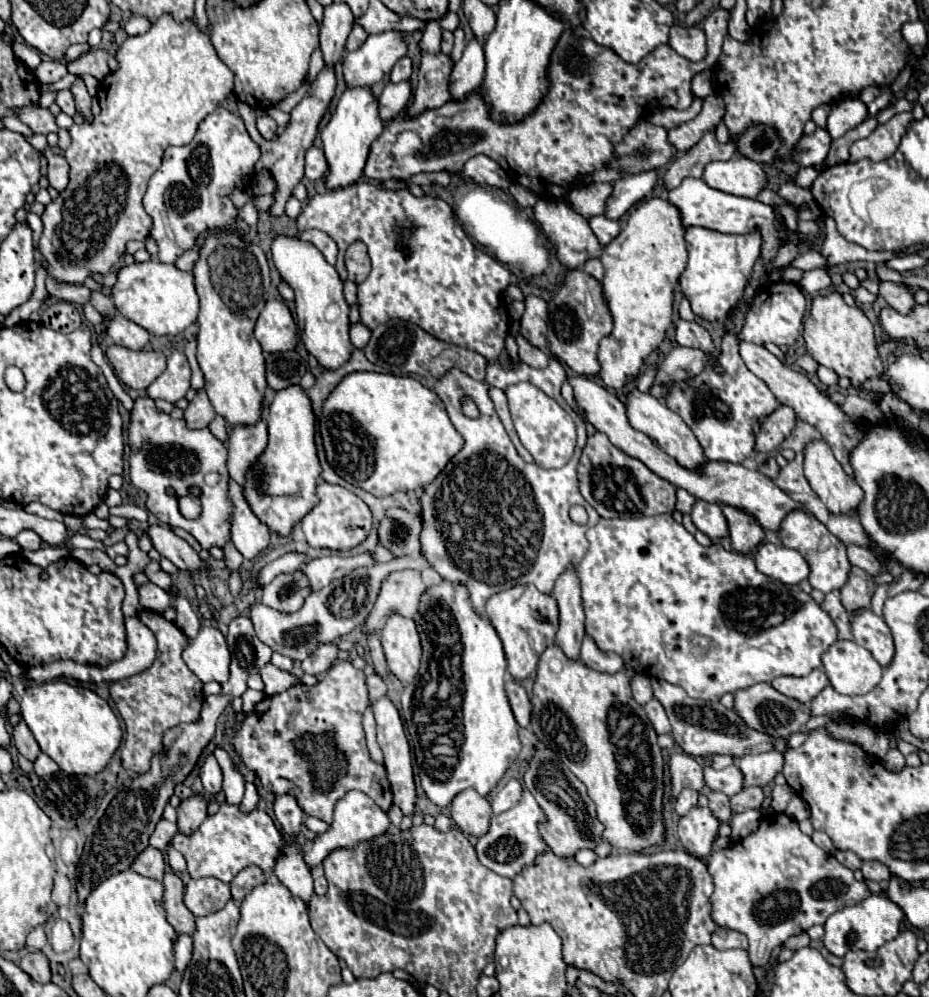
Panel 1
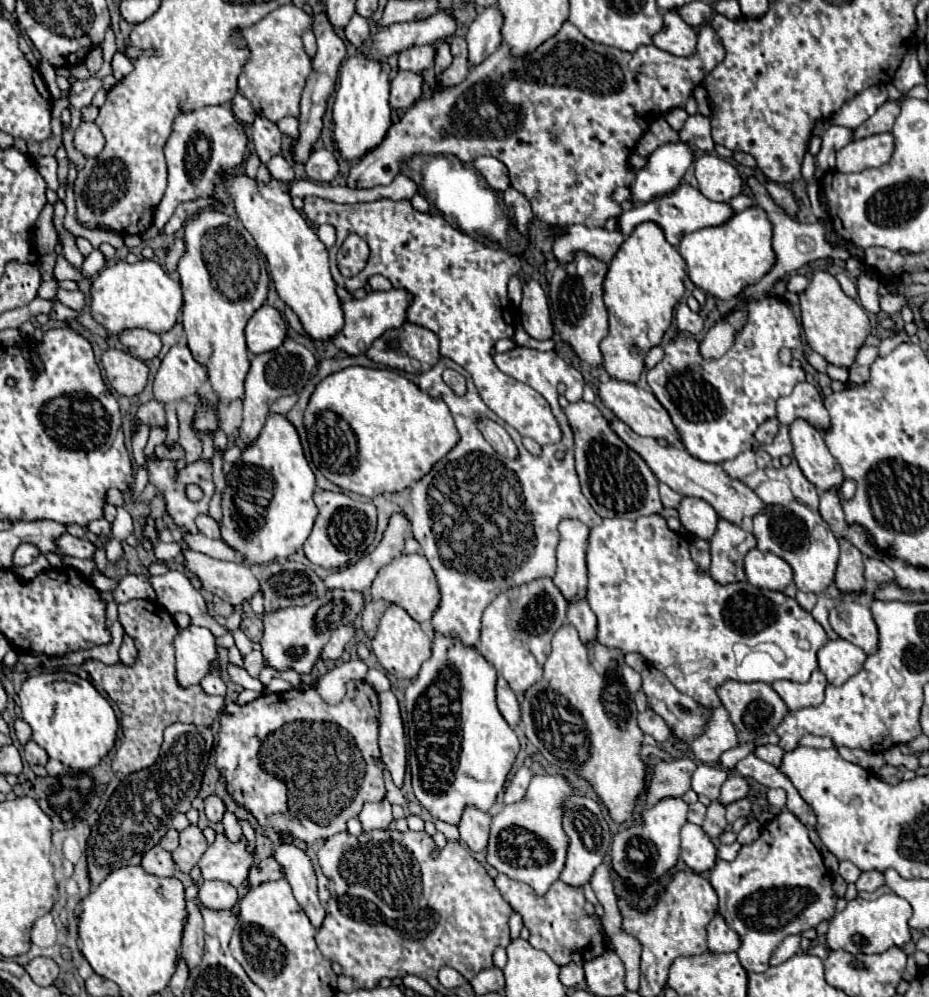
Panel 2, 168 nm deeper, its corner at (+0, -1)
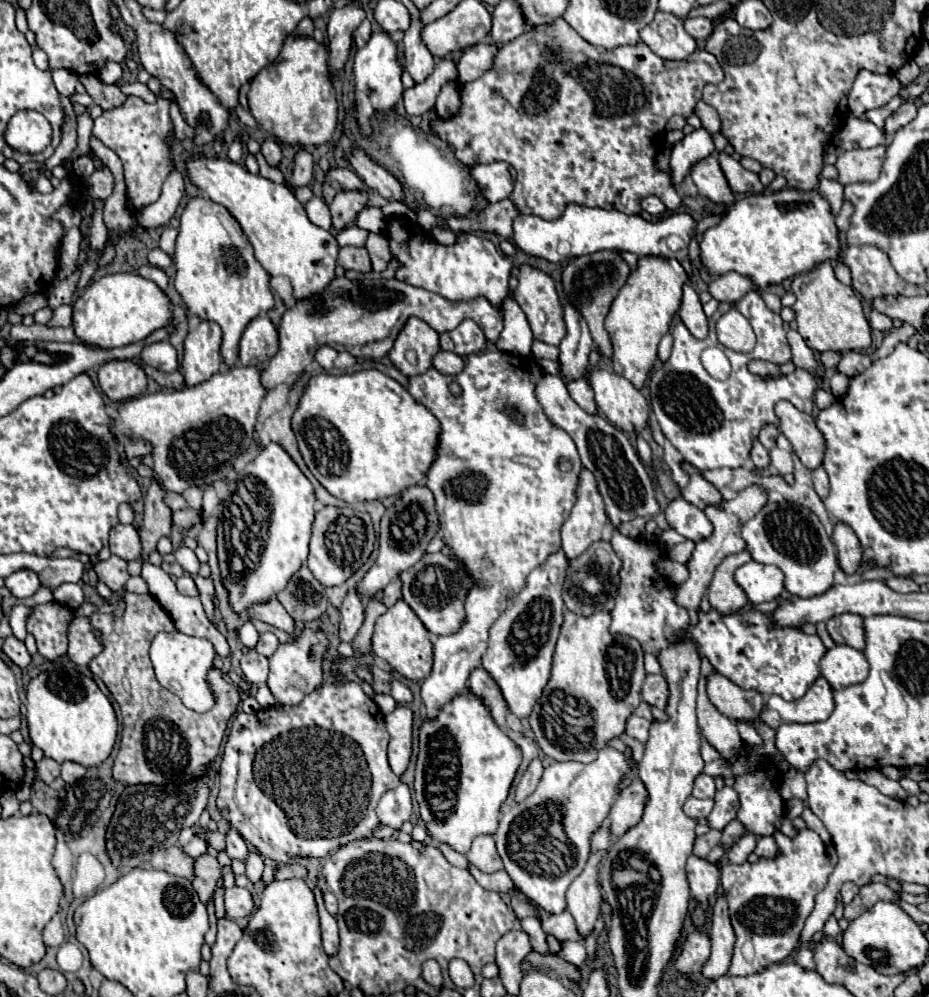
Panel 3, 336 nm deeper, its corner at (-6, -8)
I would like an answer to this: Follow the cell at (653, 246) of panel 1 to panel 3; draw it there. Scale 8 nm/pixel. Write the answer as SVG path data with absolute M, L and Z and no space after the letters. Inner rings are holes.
M644 256L638 268L628 276L626 286L620 288L616 300L606 316L606 328L614 346L612 366L614 372L630 380L638 390L644 386L654 362L660 338L670 330L672 318L682 300L682 286L688 280L684 268L678 260Z

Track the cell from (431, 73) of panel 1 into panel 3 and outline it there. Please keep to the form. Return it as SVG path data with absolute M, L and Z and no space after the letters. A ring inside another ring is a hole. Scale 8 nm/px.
M476 44L466 48L458 62L458 82L466 84L480 78L488 68L492 68L496 52L496 44Z

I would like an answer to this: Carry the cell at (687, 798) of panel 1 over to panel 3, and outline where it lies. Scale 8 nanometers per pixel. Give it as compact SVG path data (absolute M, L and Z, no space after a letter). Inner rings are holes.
M690 796L690 798L684 802L684 812L686 812L690 818L706 818L706 816L712 812L712 806L714 806L714 800L710 800L710 798L698 800L698 798Z

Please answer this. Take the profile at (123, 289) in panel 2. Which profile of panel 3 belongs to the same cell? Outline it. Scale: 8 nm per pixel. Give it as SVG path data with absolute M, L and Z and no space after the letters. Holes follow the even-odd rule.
M106 274L90 282L72 304L72 328L86 346L118 348L144 340L172 318L168 296L150 280L134 274Z

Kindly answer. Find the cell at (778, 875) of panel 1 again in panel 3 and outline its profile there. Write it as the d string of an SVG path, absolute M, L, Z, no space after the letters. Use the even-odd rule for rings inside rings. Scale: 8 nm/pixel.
M780 830L774 834L780 854L776 858L760 858L756 864L744 862L740 866L726 864L722 866L722 888L730 906L730 918L732 918L732 928L736 932L736 946L734 946L734 956L728 974L730 976L746 976L754 972L762 972L770 964L784 962L796 948L800 940L800 932L804 928L806 918L814 910L814 898L818 892L824 890L828 876L832 874L832 864L828 862L824 842L820 836L812 830L800 830L796 838L786 838Z

